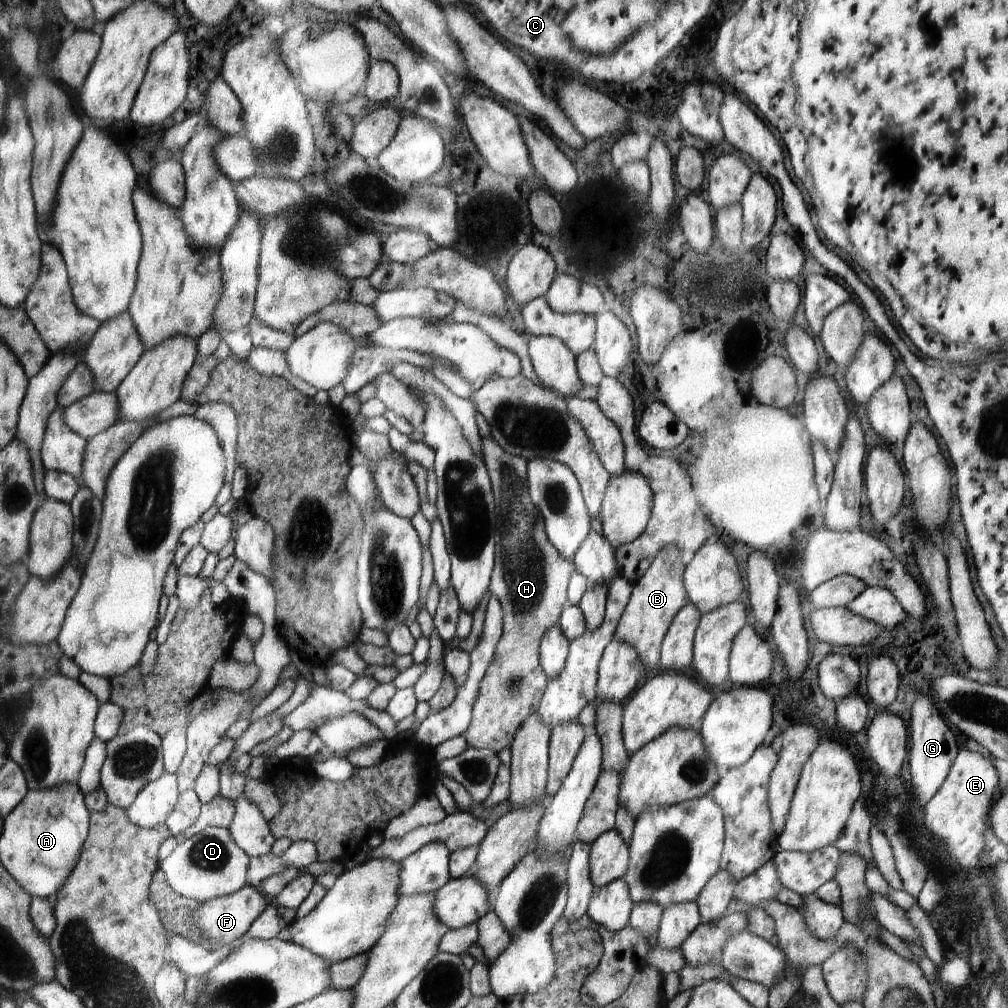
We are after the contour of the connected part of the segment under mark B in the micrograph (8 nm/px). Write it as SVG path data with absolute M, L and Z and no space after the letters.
M670 545L654 558L652 564L638 582L633 584L631 596L622 618L618 622L614 640L628 642L638 652L640 664L645 672L652 672L658 666L658 656L666 632L669 630L676 614L690 601L683 584L683 573L686 571L686 559L678 548Z

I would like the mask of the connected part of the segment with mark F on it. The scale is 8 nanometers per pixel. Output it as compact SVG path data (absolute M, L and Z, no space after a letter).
M248 884L235 895L222 896L202 903L194 918L196 918L198 926L204 930L204 936L208 936L208 940L212 940L214 949L224 948L224 946L242 941L248 934L250 926L254 924L254 920L264 912L268 903L268 898L258 888Z

